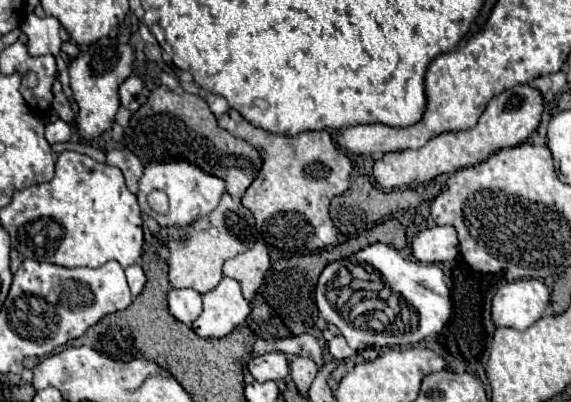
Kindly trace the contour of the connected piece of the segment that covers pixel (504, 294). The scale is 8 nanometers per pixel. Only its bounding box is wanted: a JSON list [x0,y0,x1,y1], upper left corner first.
[491,279,549,329]

